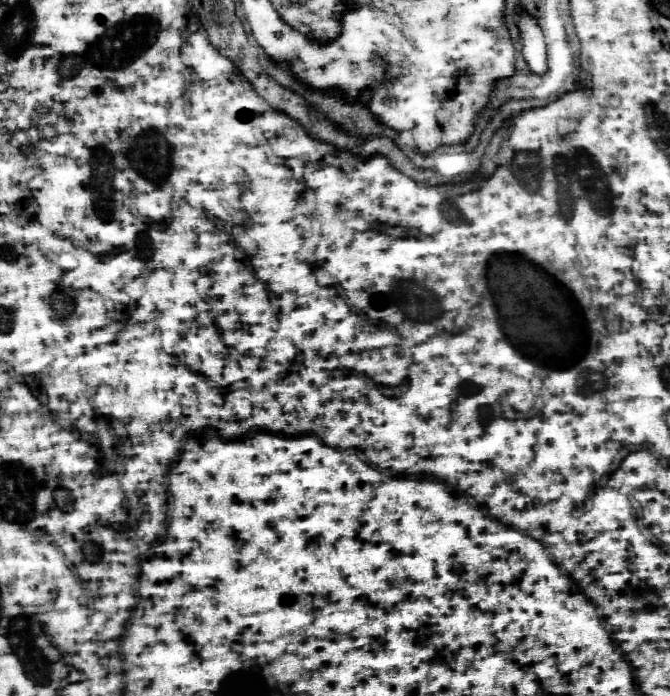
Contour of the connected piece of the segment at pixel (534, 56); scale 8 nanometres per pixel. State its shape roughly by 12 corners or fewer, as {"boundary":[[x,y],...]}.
{"boundary":[[529,13],[517,21],[521,53],[537,75],[547,71],[545,39]]}

